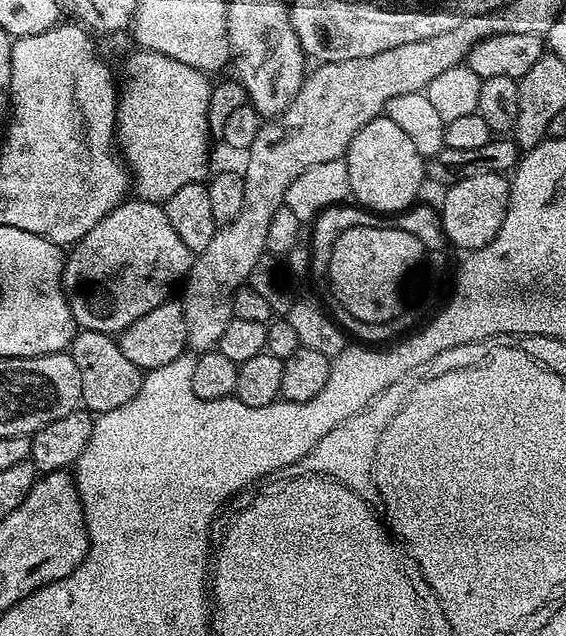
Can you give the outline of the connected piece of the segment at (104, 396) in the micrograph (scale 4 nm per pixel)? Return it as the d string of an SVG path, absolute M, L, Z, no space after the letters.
M77 331L72 337L70 354L82 378L82 404L89 413L103 414L118 410L118 406L126 406L126 402L130 402L130 398L138 394L142 369L134 366L134 362L130 362L126 354L122 354L119 345L109 333Z

